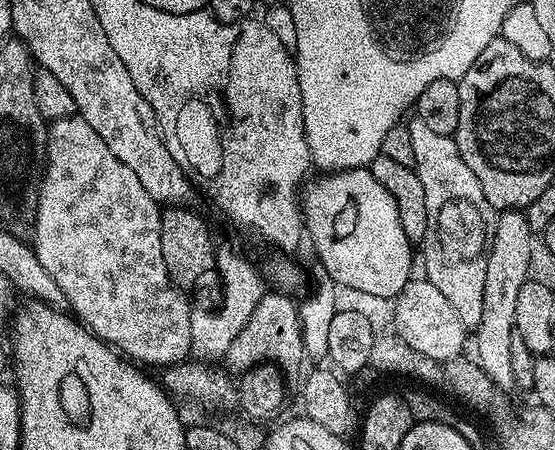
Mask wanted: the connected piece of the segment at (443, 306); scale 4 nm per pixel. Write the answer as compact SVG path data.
M412 278L394 300L396 334L427 359L444 359L447 356L461 355L462 340L466 329L462 318L454 314L446 297L426 279Z

